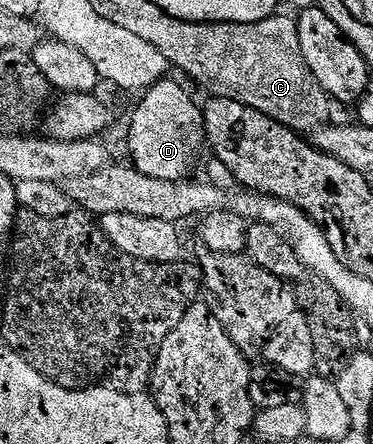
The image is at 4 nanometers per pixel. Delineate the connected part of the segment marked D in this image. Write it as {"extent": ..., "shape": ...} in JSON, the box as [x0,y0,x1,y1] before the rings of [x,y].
{"extent":[129,77,207,181],"shape":[[[167,77],[159,83],[151,83],[147,86],[134,116],[130,119],[130,159],[129,162],[144,177],[156,177],[156,181],[180,181],[190,179],[193,176],[194,166],[202,155],[202,147],[207,146],[206,116],[203,108],[194,104],[194,99],[178,83],[173,83],[173,78]]]}

